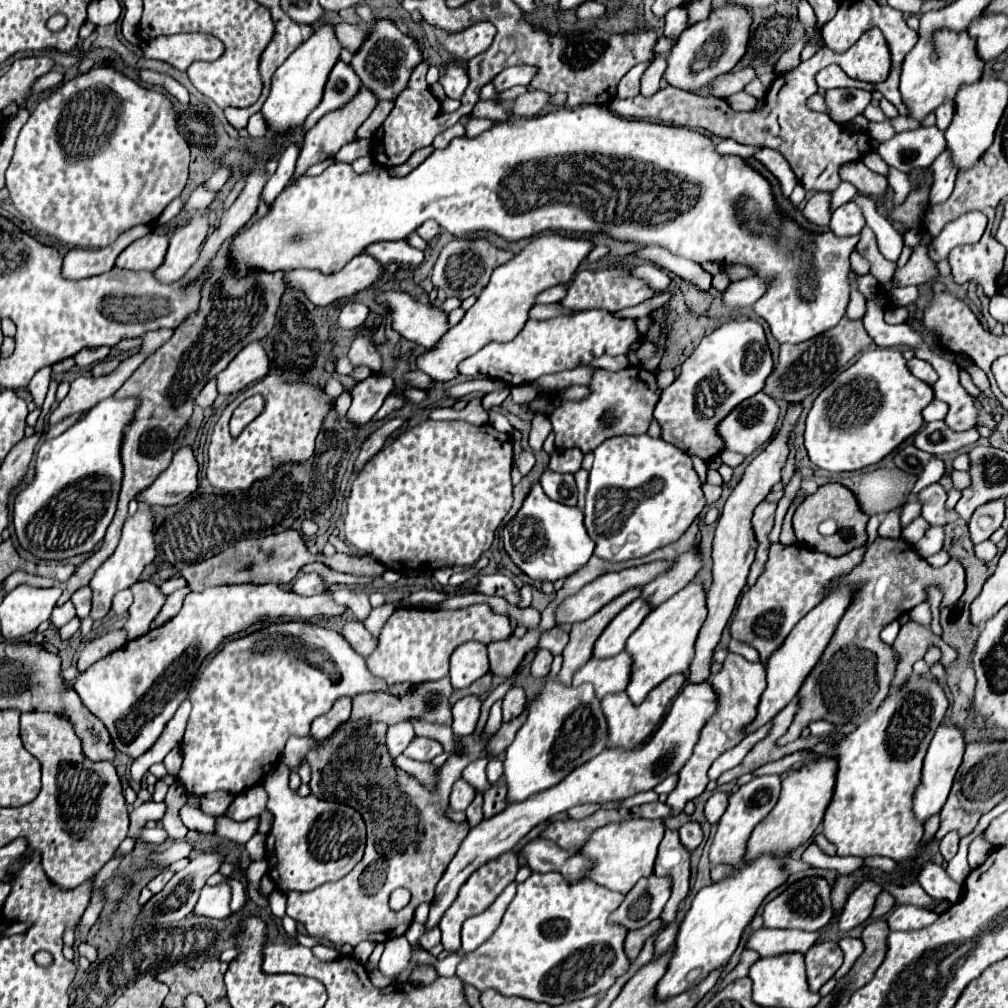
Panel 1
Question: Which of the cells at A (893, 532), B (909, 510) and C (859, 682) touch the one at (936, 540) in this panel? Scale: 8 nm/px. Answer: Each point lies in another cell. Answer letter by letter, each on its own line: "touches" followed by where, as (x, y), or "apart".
A: apart
B: apart
C: touches (919, 553)

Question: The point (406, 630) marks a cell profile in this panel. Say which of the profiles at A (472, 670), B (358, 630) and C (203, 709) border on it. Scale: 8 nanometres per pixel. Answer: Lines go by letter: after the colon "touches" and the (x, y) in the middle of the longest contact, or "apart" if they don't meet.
A: touches (458, 646)
B: touches (375, 649)
C: touches (383, 678)

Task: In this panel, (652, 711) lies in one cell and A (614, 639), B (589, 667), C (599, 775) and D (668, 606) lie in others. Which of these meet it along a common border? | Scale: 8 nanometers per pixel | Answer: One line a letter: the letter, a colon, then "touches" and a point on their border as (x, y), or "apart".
A: apart
B: touches (613, 692)
C: touches (654, 728)
D: touches (651, 689)

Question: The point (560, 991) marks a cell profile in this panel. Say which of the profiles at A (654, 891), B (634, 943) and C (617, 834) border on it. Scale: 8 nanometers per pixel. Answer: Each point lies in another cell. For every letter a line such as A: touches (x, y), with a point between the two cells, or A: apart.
A: touches (611, 913)
B: touches (623, 947)
C: touches (606, 887)

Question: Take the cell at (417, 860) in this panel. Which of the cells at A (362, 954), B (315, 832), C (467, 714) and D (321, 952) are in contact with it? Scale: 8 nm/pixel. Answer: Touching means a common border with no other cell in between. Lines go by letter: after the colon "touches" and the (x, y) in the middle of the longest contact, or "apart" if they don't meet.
A: touches (365, 940)
B: touches (364, 844)
C: touches (463, 736)
D: touches (330, 944)

